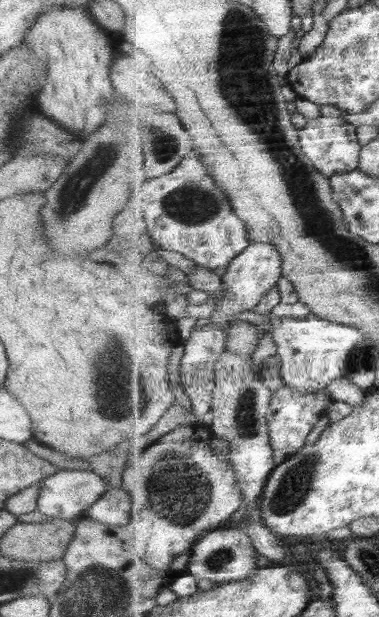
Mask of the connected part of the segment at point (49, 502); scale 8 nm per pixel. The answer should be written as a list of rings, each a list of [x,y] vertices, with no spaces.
[[[63,468],[59,470],[36,483],[36,509],[47,517],[61,520],[76,519],[77,516],[84,514],[86,508],[89,508],[107,490],[103,479],[92,470]]]

